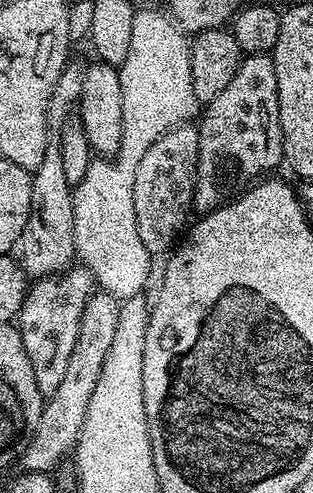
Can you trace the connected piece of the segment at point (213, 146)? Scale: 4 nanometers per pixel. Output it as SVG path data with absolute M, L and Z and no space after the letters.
M249 53L241 60L238 72L234 74L234 79L230 79L226 91L221 91L214 100L203 106L198 128L200 150L196 164L196 186L192 192L192 208L197 214L203 215L213 213L225 204L229 195L239 194L249 188L250 183L271 174L268 172L278 168L284 161L284 140L278 111L278 75L269 54Z

